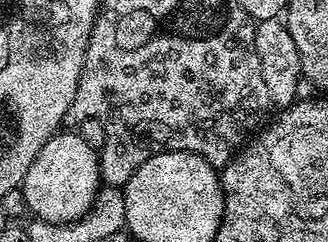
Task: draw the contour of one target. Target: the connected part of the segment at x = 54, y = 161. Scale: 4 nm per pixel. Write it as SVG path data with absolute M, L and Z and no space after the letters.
M78 132L64 133L56 133L44 145L24 177L24 202L37 219L46 222L78 221L95 204L96 194L102 187L102 158L96 155L97 147L86 144Z

